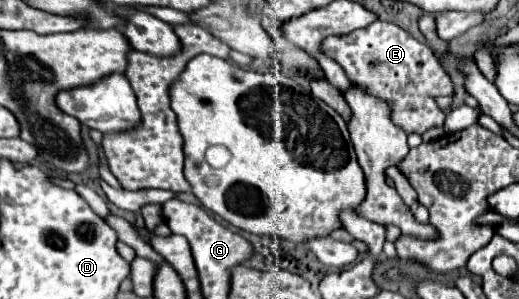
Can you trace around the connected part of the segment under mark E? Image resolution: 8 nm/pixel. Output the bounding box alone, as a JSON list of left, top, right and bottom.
[320,20,454,134]

